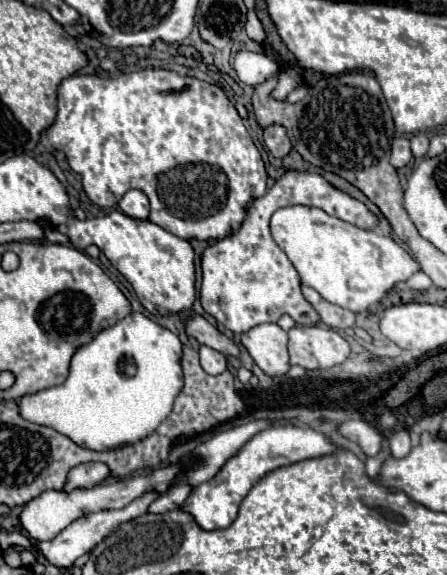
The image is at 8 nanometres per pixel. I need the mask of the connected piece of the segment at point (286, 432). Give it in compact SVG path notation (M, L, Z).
M272 425L272 427L256 433L234 457L230 457L214 479L194 487L192 495L184 501L182 507L190 515L194 515L196 523L202 529L206 529L206 531L224 529L224 527L228 527L236 519L240 501L246 497L246 493L264 475L268 475L274 469L286 467L286 465L294 465L294 463L300 463L300 461L306 461L306 459L330 455L336 449L338 449L338 445L332 439L328 439L324 433L318 433L318 431L310 429L310 427Z

